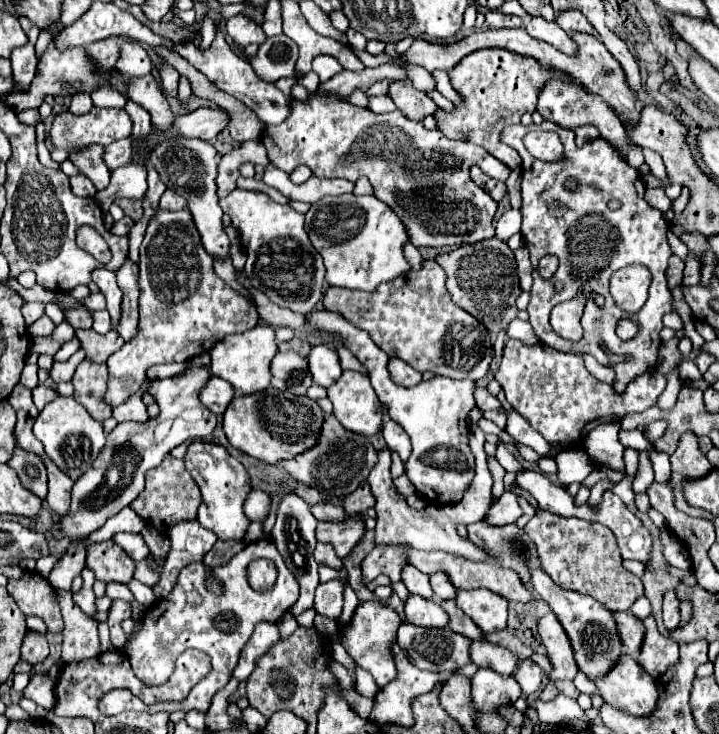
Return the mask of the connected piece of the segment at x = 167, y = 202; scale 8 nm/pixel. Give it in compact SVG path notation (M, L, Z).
M166 189L160 199L160 207L166 211L178 211L178 209L184 209L184 205L186 205L186 199L182 199L176 191L170 191L170 189Z

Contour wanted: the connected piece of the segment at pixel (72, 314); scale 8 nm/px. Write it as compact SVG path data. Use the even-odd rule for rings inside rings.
M74 309L74 311L64 311L66 321L74 327L74 329L90 329L92 327L92 317L86 309Z

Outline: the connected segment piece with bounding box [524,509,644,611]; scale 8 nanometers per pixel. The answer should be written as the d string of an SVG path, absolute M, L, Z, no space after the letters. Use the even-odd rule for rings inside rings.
M538 509L524 531L536 545L542 569L560 587L598 599L598 603L602 603L608 611L628 611L630 605L644 593L642 581L622 567L620 549L608 527L574 517L556 517Z

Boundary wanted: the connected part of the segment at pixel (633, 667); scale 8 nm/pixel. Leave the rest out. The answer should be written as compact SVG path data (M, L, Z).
M622 655L622 659L614 663L614 669L606 671L606 675L594 683L606 703L630 715L648 715L656 707L656 683L630 655Z

